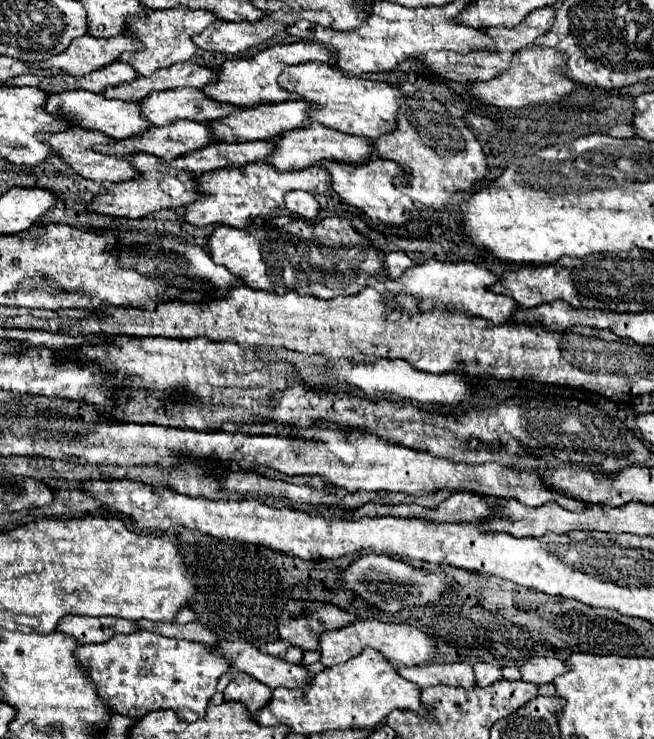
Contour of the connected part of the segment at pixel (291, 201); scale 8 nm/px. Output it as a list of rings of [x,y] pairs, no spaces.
[[[291,191],[289,195],[285,195],[285,203],[293,217],[299,217],[305,221],[315,221],[321,213],[319,201],[305,191]]]

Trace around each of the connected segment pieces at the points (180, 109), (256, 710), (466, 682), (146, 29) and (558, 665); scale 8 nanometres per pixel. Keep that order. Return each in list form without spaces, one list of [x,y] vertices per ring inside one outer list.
[[[171,89],[161,93],[151,93],[141,101],[143,117],[149,119],[151,125],[175,123],[177,119],[193,119],[199,123],[223,119],[225,115],[241,111],[241,107],[231,103],[219,103],[207,97],[201,89]]]
[[[237,673],[237,677],[227,685],[223,695],[225,695],[225,701],[233,699],[233,701],[245,703],[249,713],[253,717],[257,717],[261,713],[261,709],[269,703],[273,691],[269,687],[265,687],[263,683],[259,683],[257,679],[253,679],[251,675]]]
[[[425,663],[417,667],[403,667],[397,669],[405,679],[413,681],[421,689],[435,687],[435,685],[451,685],[451,687],[465,687],[473,689],[475,675],[473,667],[469,663],[451,663],[451,665],[437,665],[437,663]]]
[[[175,7],[175,9],[157,9],[153,15],[147,17],[135,17],[129,21],[129,33],[131,37],[137,37],[143,41],[145,49],[143,51],[133,51],[121,55],[121,61],[127,61],[139,75],[149,77],[159,69],[171,67],[173,63],[179,61],[191,61],[193,55],[197,53],[195,43],[191,41],[193,35],[201,33],[205,27],[217,21],[217,15],[213,11],[203,11],[203,9],[189,9],[189,7]]]
[[[533,657],[521,667],[523,681],[535,683],[535,685],[545,685],[551,683],[557,675],[563,675],[567,671],[567,663],[561,659],[551,659],[551,657]]]

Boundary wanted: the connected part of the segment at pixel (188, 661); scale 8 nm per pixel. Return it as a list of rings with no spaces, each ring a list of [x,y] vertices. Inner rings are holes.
[[[151,631],[113,635],[109,641],[99,645],[79,645],[75,655],[83,665],[83,669],[89,673],[91,681],[99,685],[99,693],[111,705],[111,711],[133,719],[141,719],[143,715],[147,715],[147,711],[157,709],[173,709],[183,721],[201,719],[201,715],[205,715],[211,697],[215,695],[217,679],[231,669],[231,663],[223,655],[219,655],[213,647],[185,639],[169,639]]]

